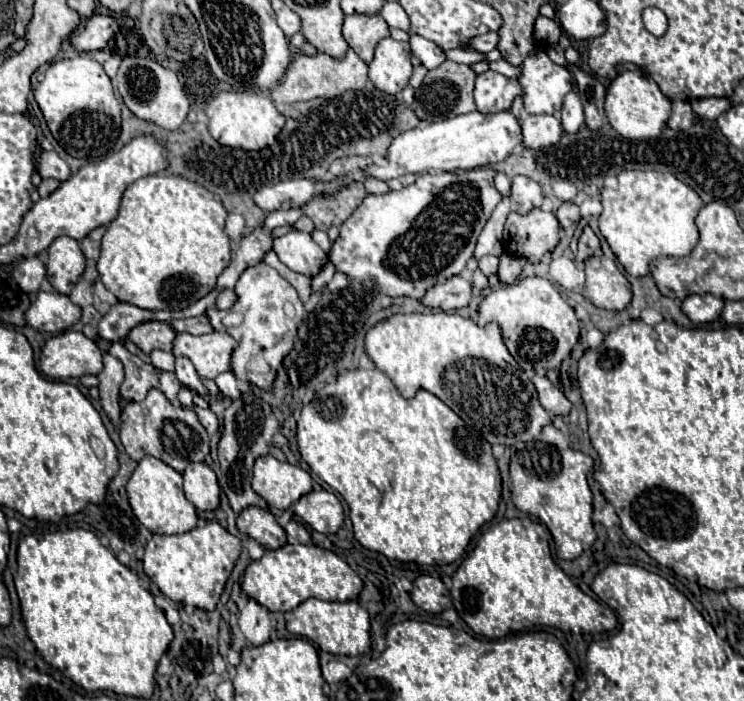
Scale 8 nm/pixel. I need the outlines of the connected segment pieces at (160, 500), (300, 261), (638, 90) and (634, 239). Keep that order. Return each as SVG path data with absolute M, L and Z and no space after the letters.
M145 456L139 460L135 472L131 474L127 482L127 496L129 504L137 516L137 520L153 534L183 534L187 530L193 530L197 526L197 510L195 506L185 498L181 490L183 478L177 470L167 466L165 462Z
M293 230L281 238L275 238L273 250L279 260L293 272L315 276L327 264L327 254L313 242L311 234Z
M623 72L611 82L607 90L605 116L609 118L613 130L619 132L623 138L629 140L657 138L671 116L671 102L663 96L659 86L651 82L651 78L643 76L641 72Z
M625 170L619 174L619 186L601 190L603 212L599 216L599 230L605 236L607 244L615 252L619 264L627 274L643 278L649 272L649 262L659 256L681 258L693 252L699 242L699 230L695 226L695 216L703 208L703 200L695 190L691 190L685 182L679 182L673 174L661 174L653 170Z

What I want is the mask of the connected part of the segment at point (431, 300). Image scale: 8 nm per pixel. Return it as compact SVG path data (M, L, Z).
M453 276L449 278L449 282L433 286L423 296L423 302L431 308L457 310L457 308L465 308L471 302L471 296L473 296L473 284L463 276Z

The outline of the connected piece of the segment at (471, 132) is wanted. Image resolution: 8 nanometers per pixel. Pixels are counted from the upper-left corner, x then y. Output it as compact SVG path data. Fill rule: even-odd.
M479 110L459 114L449 120L425 124L423 128L413 128L399 134L389 146L387 166L371 166L365 176L379 180L399 178L407 172L431 172L431 170L473 170L479 166L493 166L505 160L511 150L523 142L521 122L511 114L511 110L483 114Z

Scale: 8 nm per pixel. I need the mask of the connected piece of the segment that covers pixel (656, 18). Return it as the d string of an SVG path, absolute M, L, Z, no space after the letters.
M647 8L647 10L643 12L643 24L645 24L645 28L647 28L651 34L655 34L655 36L663 36L665 30L667 30L667 18L665 18L665 14L663 14L661 10L657 10L657 8Z

